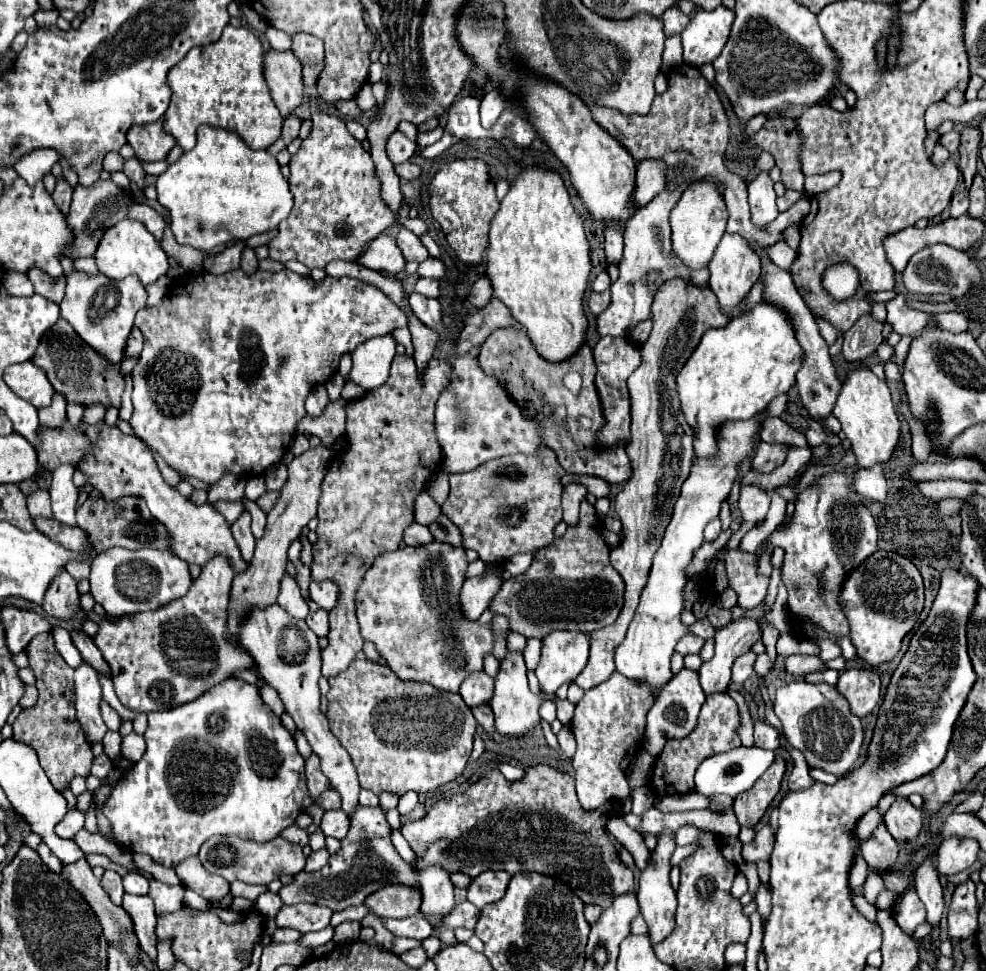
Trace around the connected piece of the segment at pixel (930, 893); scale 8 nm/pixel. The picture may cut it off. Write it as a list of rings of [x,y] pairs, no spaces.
[[[925,859],[915,871],[915,891],[927,907],[927,921],[937,925],[943,913],[943,889],[939,883],[939,873],[931,859]]]

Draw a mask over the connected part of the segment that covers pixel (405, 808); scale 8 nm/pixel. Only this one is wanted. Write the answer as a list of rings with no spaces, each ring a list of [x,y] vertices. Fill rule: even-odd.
[[[407,793],[407,795],[403,795],[401,797],[401,801],[399,801],[399,813],[401,815],[405,815],[405,813],[409,813],[413,807],[417,805],[417,793]]]

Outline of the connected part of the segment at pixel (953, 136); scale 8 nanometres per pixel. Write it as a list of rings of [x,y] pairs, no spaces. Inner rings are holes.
[[[951,131],[947,135],[941,135],[939,137],[939,143],[949,151],[949,153],[955,153],[957,147],[959,147],[959,131]]]

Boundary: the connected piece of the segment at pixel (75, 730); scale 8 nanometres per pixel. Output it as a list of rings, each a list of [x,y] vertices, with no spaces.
[[[51,633],[37,635],[27,645],[31,669],[35,671],[35,677],[37,677],[39,701],[35,707],[23,709],[19,717],[13,721],[13,739],[31,745],[37,751],[39,763],[45,769],[51,785],[57,791],[63,791],[75,775],[83,775],[83,777],[89,775],[93,753],[79,721],[75,719],[75,707],[73,707],[75,669],[69,667],[57,651],[47,653],[47,647],[55,647]]]

